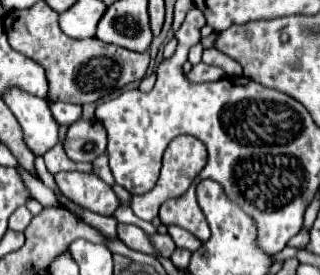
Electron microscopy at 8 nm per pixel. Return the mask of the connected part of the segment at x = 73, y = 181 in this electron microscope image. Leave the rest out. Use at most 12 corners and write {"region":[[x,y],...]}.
{"region":[[59,172],[57,190],[91,212],[111,216],[119,206],[95,174]]}

